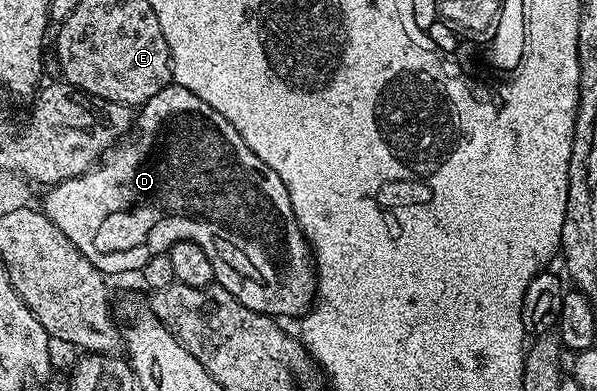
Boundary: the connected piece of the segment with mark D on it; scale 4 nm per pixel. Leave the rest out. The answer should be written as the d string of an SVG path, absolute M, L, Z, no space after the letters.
M175 83L168 84L162 91L158 91L158 95L154 95L154 99L139 106L134 117L134 125L137 130L140 128L140 134L133 141L124 139L113 144L102 160L91 169L87 169L74 179L66 179L51 186L45 192L48 194L44 197L42 212L51 219L54 227L58 227L58 231L62 231L62 235L66 235L66 239L70 239L70 243L74 243L74 247L78 247L78 251L82 251L82 255L90 259L93 267L105 275L132 273L135 269L136 272L143 270L144 264L150 258L159 253L167 253L174 243L193 241L198 243L198 247L202 247L202 251L206 251L206 256L210 258L216 276L215 284L230 291L230 295L234 295L234 299L238 299L242 307L255 313L266 313L269 317L277 319L285 319L284 317L296 319L307 313L316 300L316 266L312 247L304 238L302 227L298 227L298 219L294 219L294 207L290 207L290 191L286 191L286 183L282 183L277 173L270 171L270 167L266 167L266 163L262 163L262 159L258 159L258 155L254 155L254 151L246 147L242 135L238 135L236 128L222 115L218 115L218 111L214 111L210 103L202 103L202 99L194 95L194 91L186 91L186 87Z

